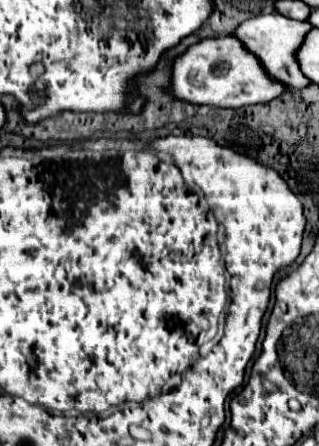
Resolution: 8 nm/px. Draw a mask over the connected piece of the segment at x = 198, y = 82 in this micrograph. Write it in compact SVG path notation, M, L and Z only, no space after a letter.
M232 35L202 39L196 45L190 45L172 63L170 95L192 105L238 109L244 105L272 101L284 91L286 87L282 83L274 83L274 79L268 79L260 61L252 53L248 53Z

